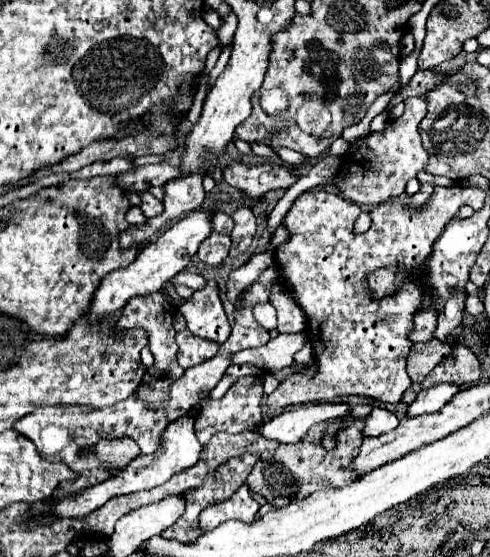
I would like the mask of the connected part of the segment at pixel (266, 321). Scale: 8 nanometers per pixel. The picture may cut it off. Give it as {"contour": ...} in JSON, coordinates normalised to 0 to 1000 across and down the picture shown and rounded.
{"contour":[[[524,544],[524,548],[516,551],[516,569],[520,569],[545,594],[561,591],[561,583],[565,583],[561,551],[557,551],[553,544]]]}

